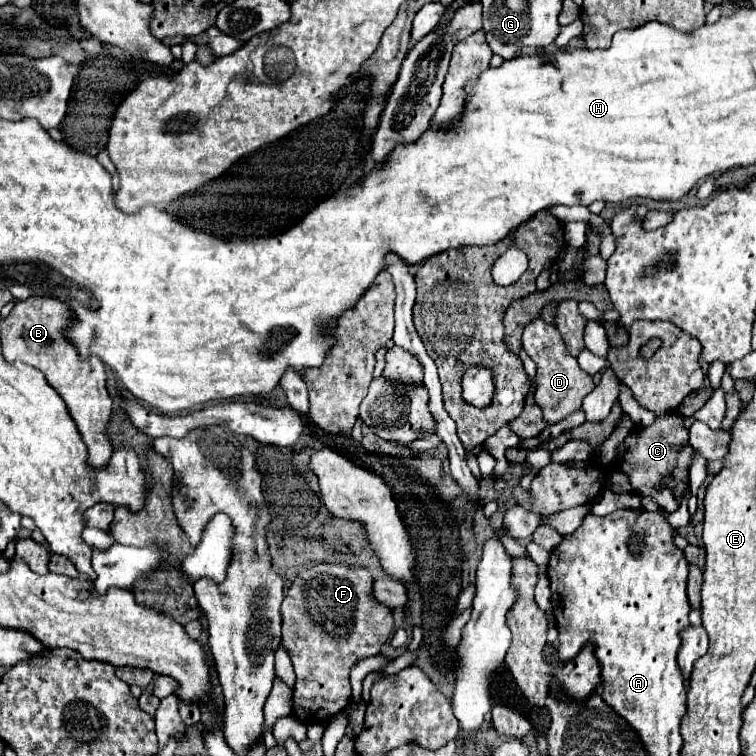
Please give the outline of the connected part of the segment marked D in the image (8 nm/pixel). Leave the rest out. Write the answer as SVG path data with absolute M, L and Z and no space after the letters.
M535 317L523 329L523 349L537 363L535 401L543 411L543 419L553 425L579 411L583 397L593 391L593 379L589 373L581 371L581 367L575 363L575 357L567 353L559 331L553 325L545 323L541 317Z

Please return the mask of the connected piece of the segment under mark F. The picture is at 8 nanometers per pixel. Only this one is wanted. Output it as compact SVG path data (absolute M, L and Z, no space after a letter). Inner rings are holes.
M317 563L303 567L293 579L283 605L283 641L291 655L295 667L295 687L293 687L293 717L305 725L325 723L333 715L341 713L351 701L349 673L365 657L377 655L387 643L393 631L391 609L377 601L373 595L373 579L365 569L347 569L345 565Z

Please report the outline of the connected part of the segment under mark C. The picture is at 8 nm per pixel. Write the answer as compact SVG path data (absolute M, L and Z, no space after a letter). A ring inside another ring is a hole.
M665 413L665 415L659 415L655 417L655 421L647 427L639 427L639 435L633 431L627 435L627 439L617 447L619 451L623 451L625 455L625 449L627 449L627 477L629 477L629 483L633 487L633 491L637 495L643 495L643 497L651 497L653 501L657 501L665 511L675 511L679 509L679 501L675 497L675 489L671 485L665 485L667 479L677 479L677 481L689 481L689 465L691 465L691 459L693 459L693 447L689 445L689 429L683 425L685 417L679 415L679 413Z

